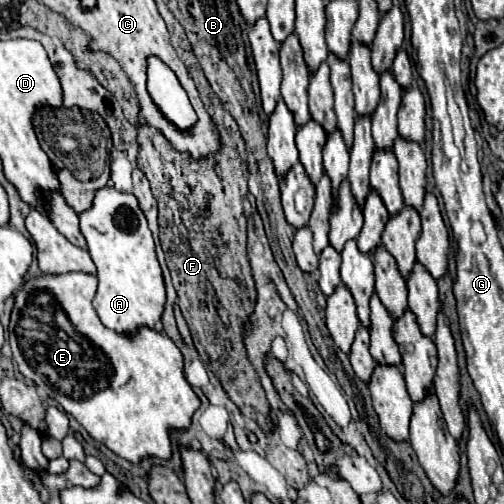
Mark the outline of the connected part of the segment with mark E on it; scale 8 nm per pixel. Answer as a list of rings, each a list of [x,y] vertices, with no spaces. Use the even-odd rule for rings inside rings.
[[[67,272],[67,274],[61,274],[61,276],[39,276],[35,280],[27,280],[15,294],[15,308],[13,308],[13,314],[11,314],[11,324],[9,324],[9,344],[11,344],[11,350],[13,350],[13,360],[17,362],[19,366],[19,372],[29,378],[31,382],[35,382],[35,386],[39,386],[41,390],[45,390],[51,398],[55,398],[63,410],[67,414],[71,414],[87,432],[93,440],[97,442],[103,442],[111,452],[115,452],[117,456],[129,460],[131,464],[139,464],[143,462],[145,458],[161,458],[161,460],[171,460],[173,456],[173,448],[171,448],[171,432],[177,430],[187,430],[191,426],[191,416],[193,412],[201,406],[197,394],[193,392],[193,388],[189,386],[185,374],[183,374],[183,356],[181,356],[181,350],[173,344],[173,340],[169,340],[169,336],[165,334],[159,334],[155,330],[149,330],[149,328],[141,328],[137,332],[137,336],[133,338],[123,338],[123,336],[117,336],[117,332],[105,328],[93,308],[93,298],[95,298],[95,292],[97,292],[97,278],[95,276],[89,276],[89,274],[83,274],[83,272]]]

